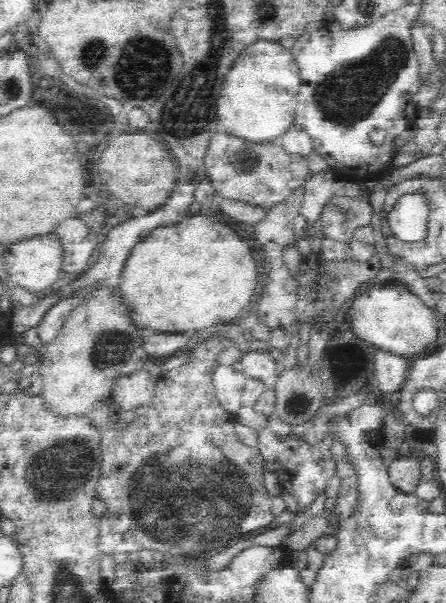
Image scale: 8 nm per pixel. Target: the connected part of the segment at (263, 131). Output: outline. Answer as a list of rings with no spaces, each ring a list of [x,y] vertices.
[[[256,41],[247,46],[235,60],[226,74],[217,98],[218,132],[226,133],[248,141],[254,145],[264,145],[279,139],[292,126],[297,107],[300,86],[300,69],[296,68],[296,59],[290,50],[276,41]]]

